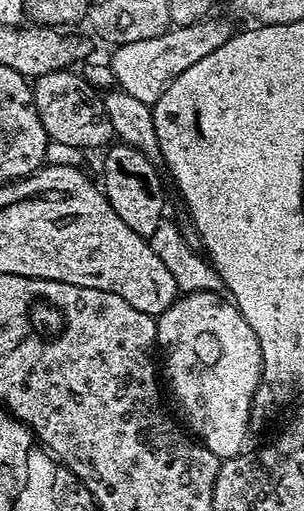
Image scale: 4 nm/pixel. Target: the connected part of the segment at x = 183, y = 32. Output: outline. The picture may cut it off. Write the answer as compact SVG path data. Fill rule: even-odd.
M210 16L186 26L173 26L164 34L149 40L116 47L112 51L113 59L109 58L107 62L114 72L116 85L135 96L135 100L143 100L143 104L152 106L175 79L187 72L187 68L192 68L197 61L203 60L203 56L211 56L215 48L223 48L223 44L227 44L227 40L233 37L235 27L217 17Z

